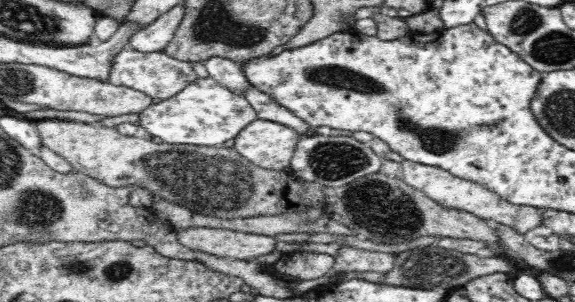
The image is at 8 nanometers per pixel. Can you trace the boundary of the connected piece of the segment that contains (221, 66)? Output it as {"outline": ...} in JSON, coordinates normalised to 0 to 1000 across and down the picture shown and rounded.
{"outline":[[[365,189],[353,212],[376,272],[410,311],[421,315],[423,298],[437,281],[412,205],[386,189]]]}

